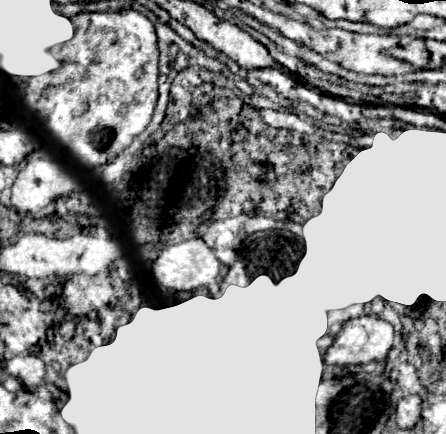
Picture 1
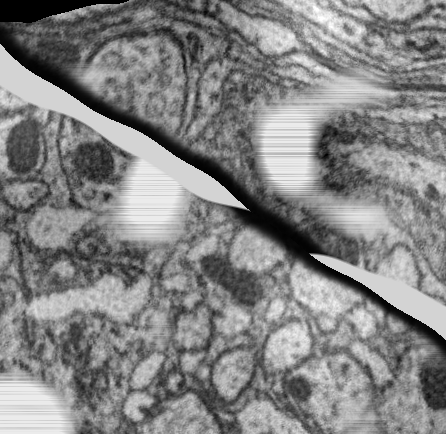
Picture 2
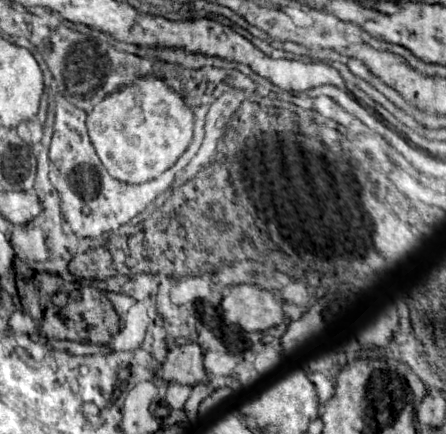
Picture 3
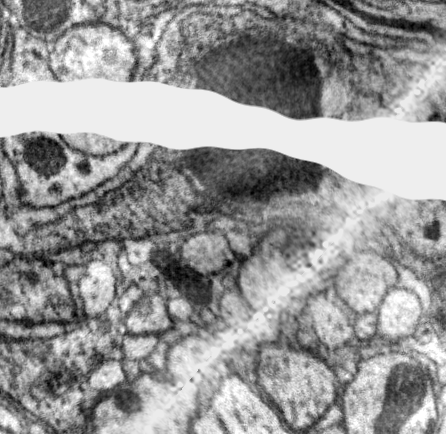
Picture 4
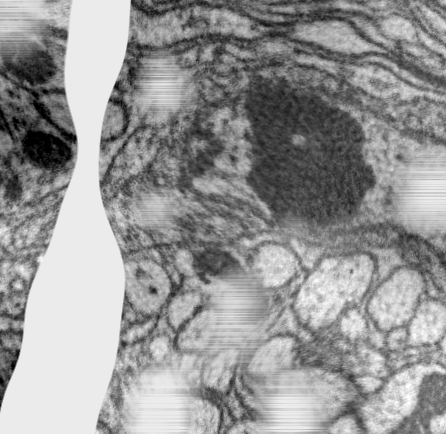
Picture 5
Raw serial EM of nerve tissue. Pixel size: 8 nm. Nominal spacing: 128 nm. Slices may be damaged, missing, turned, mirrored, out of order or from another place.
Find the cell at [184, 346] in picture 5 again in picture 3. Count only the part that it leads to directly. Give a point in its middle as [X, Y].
[184, 365]

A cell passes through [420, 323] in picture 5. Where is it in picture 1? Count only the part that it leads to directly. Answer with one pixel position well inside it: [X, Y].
[360, 341]

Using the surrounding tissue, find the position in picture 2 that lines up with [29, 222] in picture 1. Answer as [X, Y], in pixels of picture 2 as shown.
[52, 260]

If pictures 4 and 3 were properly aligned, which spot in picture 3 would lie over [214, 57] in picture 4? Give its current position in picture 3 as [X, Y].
[248, 145]

